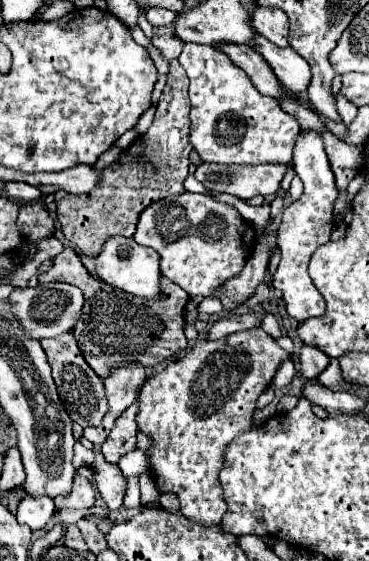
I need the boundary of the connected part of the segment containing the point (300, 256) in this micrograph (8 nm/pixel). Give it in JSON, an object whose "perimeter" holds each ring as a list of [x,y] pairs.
{"perimeter":[[[301,131],[301,135],[297,137],[297,143],[293,145],[293,167],[303,181],[305,191],[297,203],[291,203],[283,211],[283,219],[277,229],[281,263],[273,273],[273,287],[283,293],[285,311],[289,313],[289,317],[303,321],[309,317],[321,317],[325,313],[325,299],[313,285],[307,273],[307,265],[313,251],[329,241],[333,229],[333,201],[337,197],[335,177],[323,149],[323,139],[321,135],[317,135],[317,131]]]}

